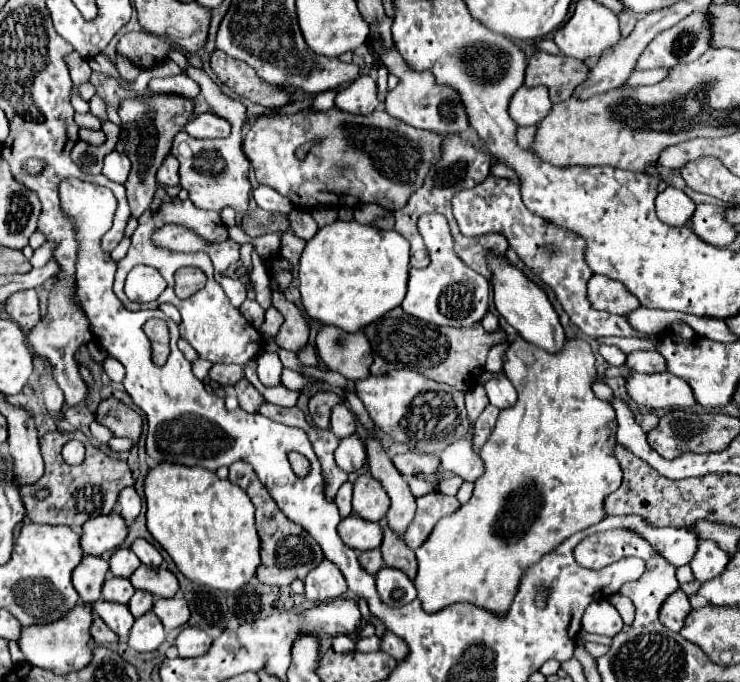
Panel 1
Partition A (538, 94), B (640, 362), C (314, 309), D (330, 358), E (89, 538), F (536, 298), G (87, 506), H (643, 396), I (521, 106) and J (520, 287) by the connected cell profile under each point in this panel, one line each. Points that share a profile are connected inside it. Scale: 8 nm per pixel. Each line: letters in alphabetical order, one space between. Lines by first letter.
A I
B
C
D
E
F J
G
H

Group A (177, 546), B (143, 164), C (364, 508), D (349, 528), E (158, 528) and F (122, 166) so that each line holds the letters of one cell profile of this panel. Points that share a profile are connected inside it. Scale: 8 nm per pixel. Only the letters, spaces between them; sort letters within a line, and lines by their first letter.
A E
B
C
D
F

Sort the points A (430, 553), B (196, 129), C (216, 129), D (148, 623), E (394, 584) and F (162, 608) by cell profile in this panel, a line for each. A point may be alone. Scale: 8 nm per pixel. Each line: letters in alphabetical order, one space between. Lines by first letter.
A
B C
D
E
F

